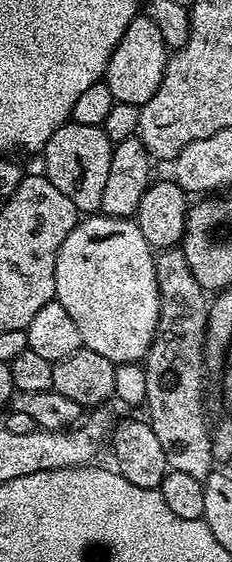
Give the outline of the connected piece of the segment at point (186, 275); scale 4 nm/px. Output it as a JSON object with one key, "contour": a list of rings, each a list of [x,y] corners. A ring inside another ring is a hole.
{"contour":[[[179,248],[160,251],[154,262],[160,294],[160,318],[151,348],[143,359],[147,391],[144,407],[149,410],[147,421],[166,453],[169,468],[204,482],[215,468],[212,435],[208,425],[205,426],[202,398],[209,300]]]}

